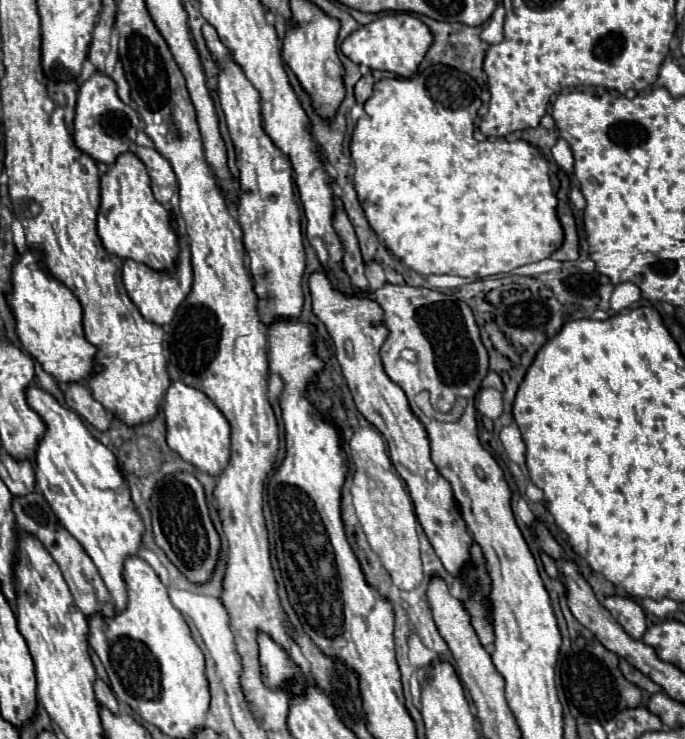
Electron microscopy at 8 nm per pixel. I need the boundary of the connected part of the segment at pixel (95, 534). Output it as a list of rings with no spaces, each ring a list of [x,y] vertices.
[[[38,384],[26,388],[26,402],[46,426],[36,448],[36,486],[46,496],[60,522],[64,522],[64,528],[84,546],[86,554],[96,564],[116,610],[122,610],[126,606],[122,564],[128,556],[138,554],[144,534],[144,524],[130,500],[128,482],[118,468],[116,456],[90,434],[76,412],[60,406],[56,398]]]

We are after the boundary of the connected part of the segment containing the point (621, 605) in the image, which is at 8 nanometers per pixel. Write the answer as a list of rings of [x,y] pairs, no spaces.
[[[610,596],[604,602],[604,608],[616,618],[616,622],[636,640],[640,640],[646,632],[646,616],[644,610],[632,600],[622,596]]]

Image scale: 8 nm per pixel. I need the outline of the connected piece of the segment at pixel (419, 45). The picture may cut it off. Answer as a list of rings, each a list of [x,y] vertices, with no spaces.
[[[396,12],[396,14],[380,16],[378,20],[366,26],[360,26],[340,44],[340,50],[356,64],[370,66],[372,70],[388,70],[402,78],[410,78],[418,70],[420,62],[424,60],[428,48],[432,46],[432,40],[434,40],[432,32],[424,22],[420,22],[412,14]]]

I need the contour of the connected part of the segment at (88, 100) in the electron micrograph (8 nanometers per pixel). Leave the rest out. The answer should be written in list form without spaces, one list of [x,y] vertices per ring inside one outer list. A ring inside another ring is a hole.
[[[96,70],[92,74],[92,78],[88,78],[78,88],[76,118],[74,118],[74,142],[80,150],[90,154],[94,160],[112,164],[118,154],[130,150],[130,146],[136,142],[138,128],[140,128],[138,112],[120,100],[120,96],[116,92],[116,82],[108,74]]]

